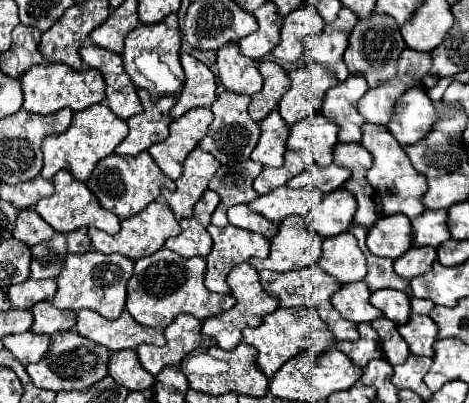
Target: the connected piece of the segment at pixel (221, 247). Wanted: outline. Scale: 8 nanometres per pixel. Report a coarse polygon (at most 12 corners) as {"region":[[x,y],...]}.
{"region":[[208,227],[206,287],[230,293],[226,275],[252,257],[270,241],[238,227]]}

